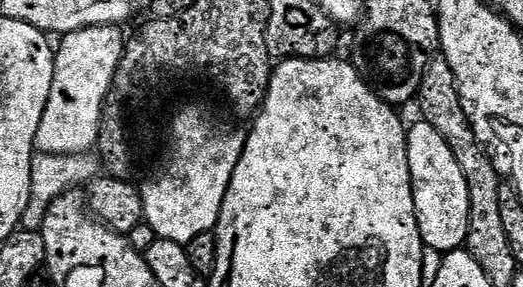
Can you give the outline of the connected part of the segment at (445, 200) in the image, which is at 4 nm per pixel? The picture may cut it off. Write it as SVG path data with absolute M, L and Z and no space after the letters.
M418 120L414 127L411 125L407 129L406 147L423 247L427 251L435 250L438 256L463 249L470 223L470 197L468 180L464 180L464 172L460 172L460 164L456 156L452 156L452 148L448 148L444 136L440 136L440 132L424 120Z

